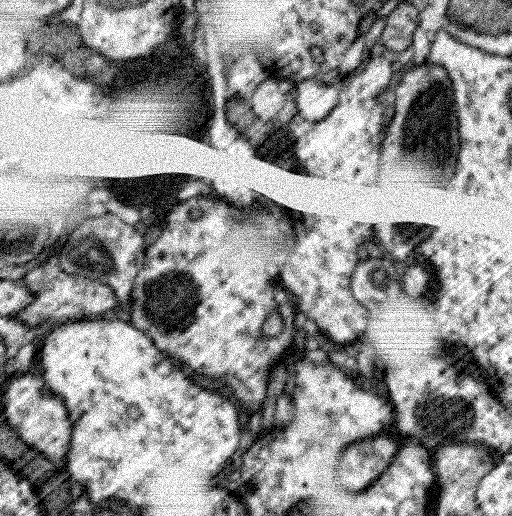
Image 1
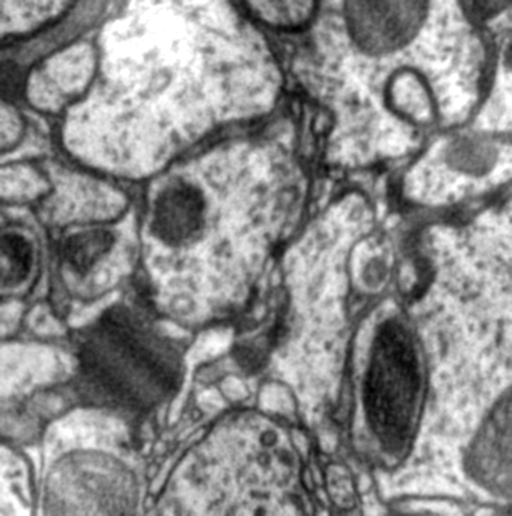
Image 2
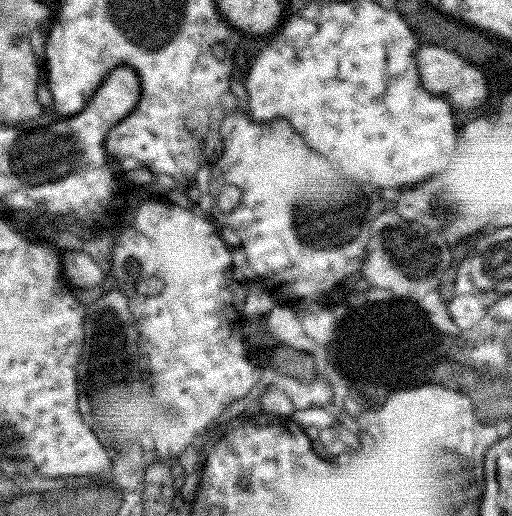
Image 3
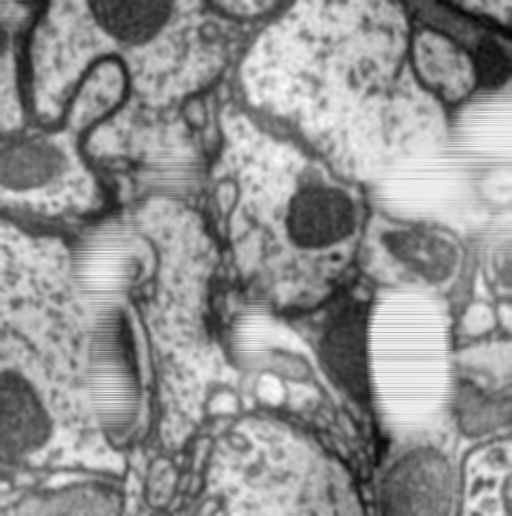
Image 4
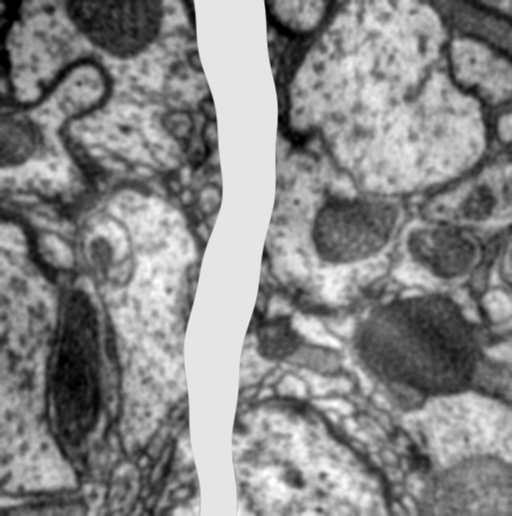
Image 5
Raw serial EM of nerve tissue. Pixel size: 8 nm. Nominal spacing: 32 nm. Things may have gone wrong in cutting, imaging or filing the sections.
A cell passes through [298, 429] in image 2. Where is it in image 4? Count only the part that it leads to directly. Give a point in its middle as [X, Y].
[203, 449]

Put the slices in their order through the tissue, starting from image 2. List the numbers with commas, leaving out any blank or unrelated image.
2, 1, 4, 5, 3

